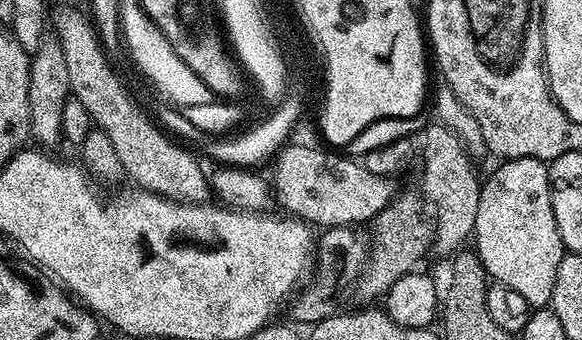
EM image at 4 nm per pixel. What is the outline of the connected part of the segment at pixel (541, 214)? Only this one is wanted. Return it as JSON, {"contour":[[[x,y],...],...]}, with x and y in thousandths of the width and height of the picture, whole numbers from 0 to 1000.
{"contour":[[[912,459],[902,465],[888,465],[887,471],[864,471],[859,494],[845,512],[844,521],[828,532],[823,556],[823,603],[820,606],[820,653],[816,656],[816,679],[813,685],[813,729],[823,744],[826,771],[833,782],[838,815],[852,835],[866,835],[875,841],[875,853],[888,853],[888,865],[895,865],[895,876],[902,876],[902,888],[909,888],[914,909],[931,906],[945,897],[947,868],[950,865],[950,829],[957,829],[957,782],[964,782],[964,759],[971,747],[967,715],[964,712],[964,688],[957,688],[957,653],[950,641],[950,594],[947,591],[947,538],[940,521],[942,485],[931,471],[919,471]]]}

